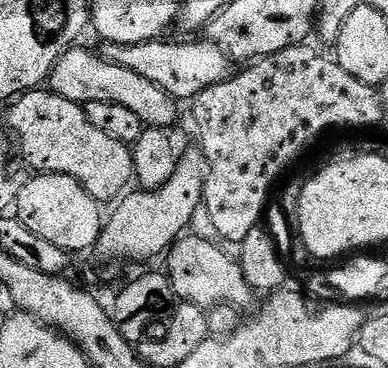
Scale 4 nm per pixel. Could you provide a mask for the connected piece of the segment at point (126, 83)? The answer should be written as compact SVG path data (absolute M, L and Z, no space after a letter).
M73 48L67 50L52 70L50 89L53 94L62 96L71 102L105 102L118 104L138 115L145 127L171 128L176 122L177 99L170 97L158 84L138 76L138 72L130 72L130 68L122 68L122 64L110 64L99 53L92 50Z

